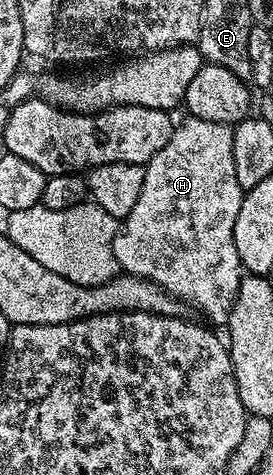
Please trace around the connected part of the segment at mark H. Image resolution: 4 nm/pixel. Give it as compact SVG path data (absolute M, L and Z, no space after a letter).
M190 117L184 120L176 126L173 137L169 137L169 145L165 145L165 149L161 149L161 153L145 165L145 185L141 185L141 197L137 197L133 209L129 209L122 219L113 241L113 253L126 274L153 281L188 308L204 311L208 324L223 325L231 316L241 278L233 225L237 225L243 190L241 185L237 185L233 166L233 130L228 124L217 121Z

